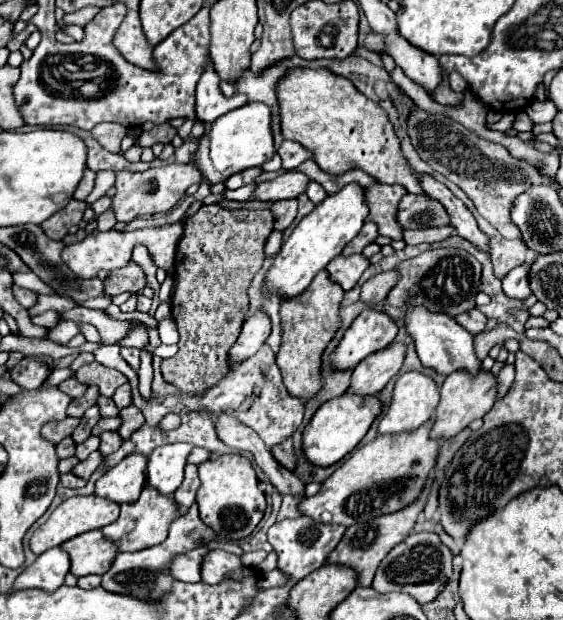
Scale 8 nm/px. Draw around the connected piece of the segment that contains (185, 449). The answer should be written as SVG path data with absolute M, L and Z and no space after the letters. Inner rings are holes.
M167 444L155 448L149 454L147 484L157 488L165 496L171 496L183 482L183 468L191 450L193 446L187 444Z

